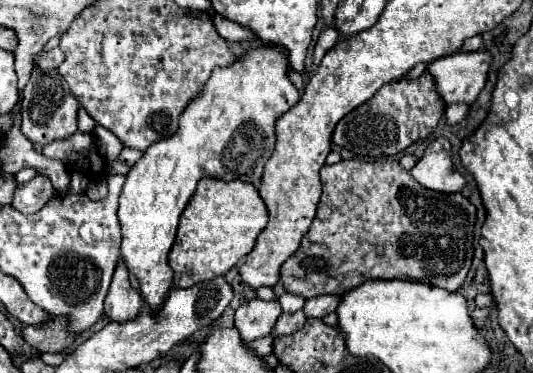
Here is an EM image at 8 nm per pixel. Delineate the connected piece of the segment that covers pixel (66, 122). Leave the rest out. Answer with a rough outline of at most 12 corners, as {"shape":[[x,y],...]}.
{"shape":[[33,68],[21,130],[33,144],[77,132],[79,100],[57,70]]}

